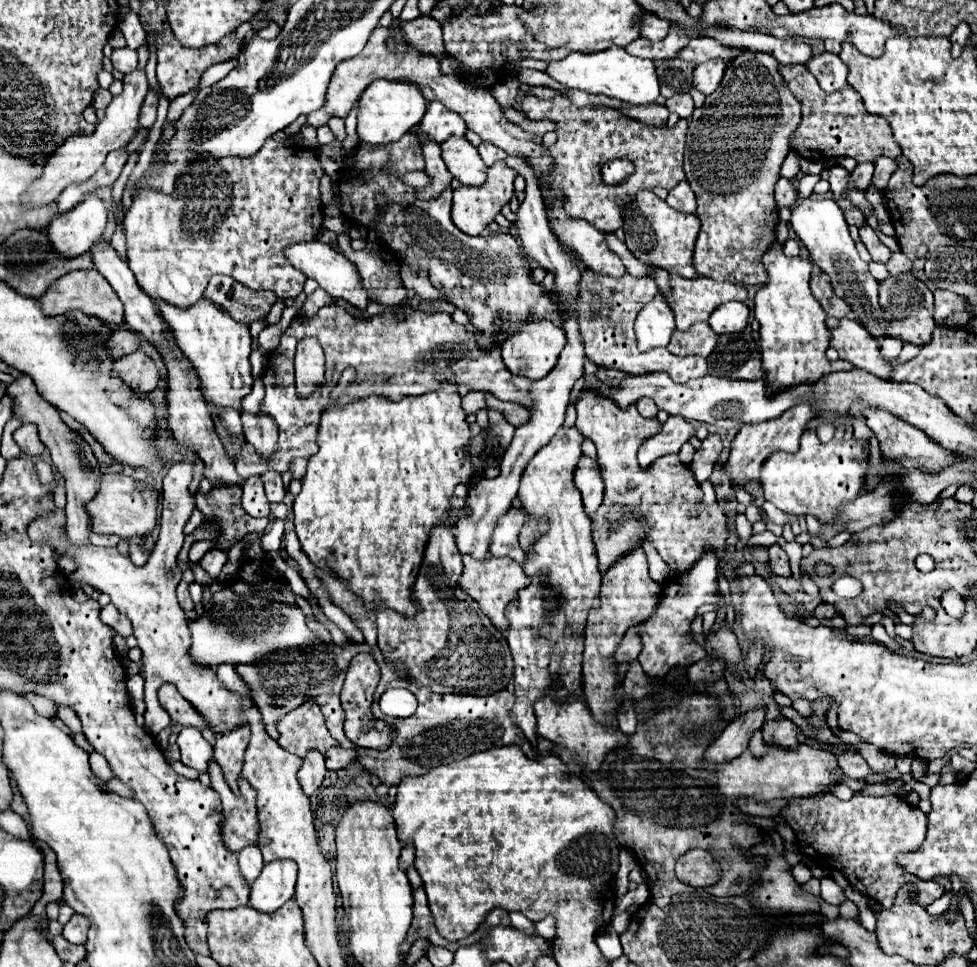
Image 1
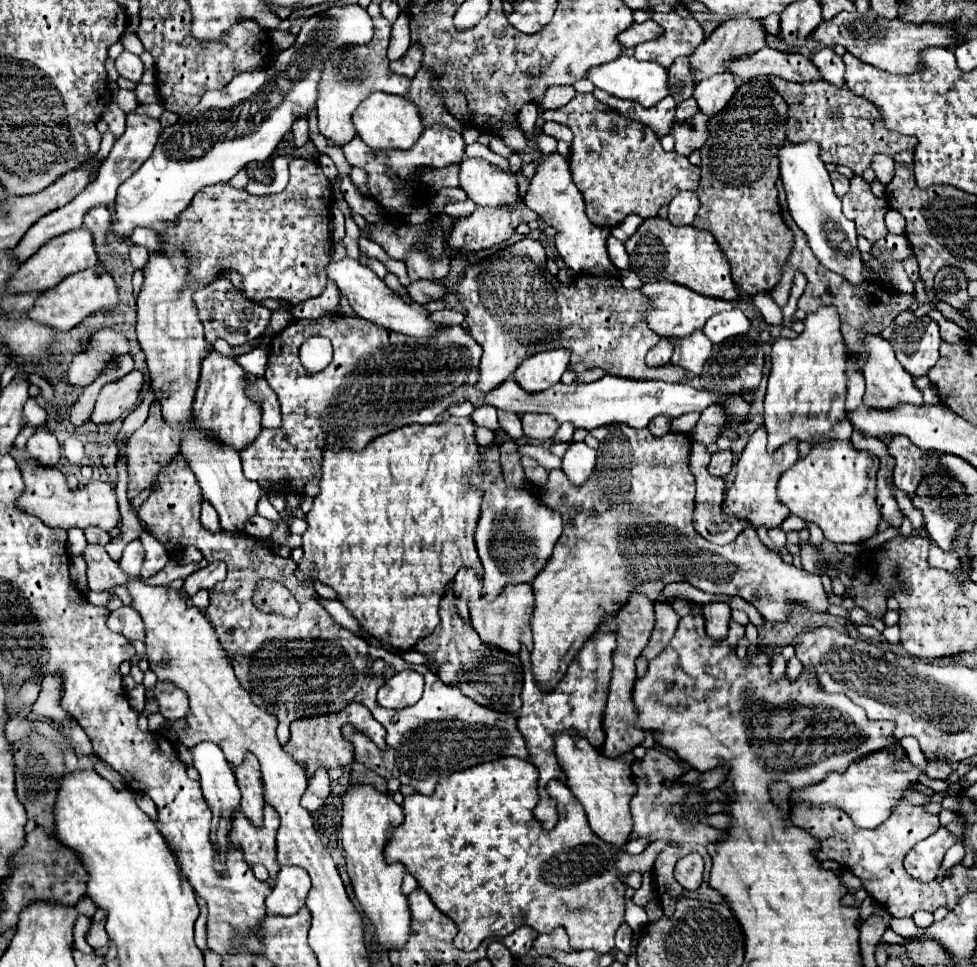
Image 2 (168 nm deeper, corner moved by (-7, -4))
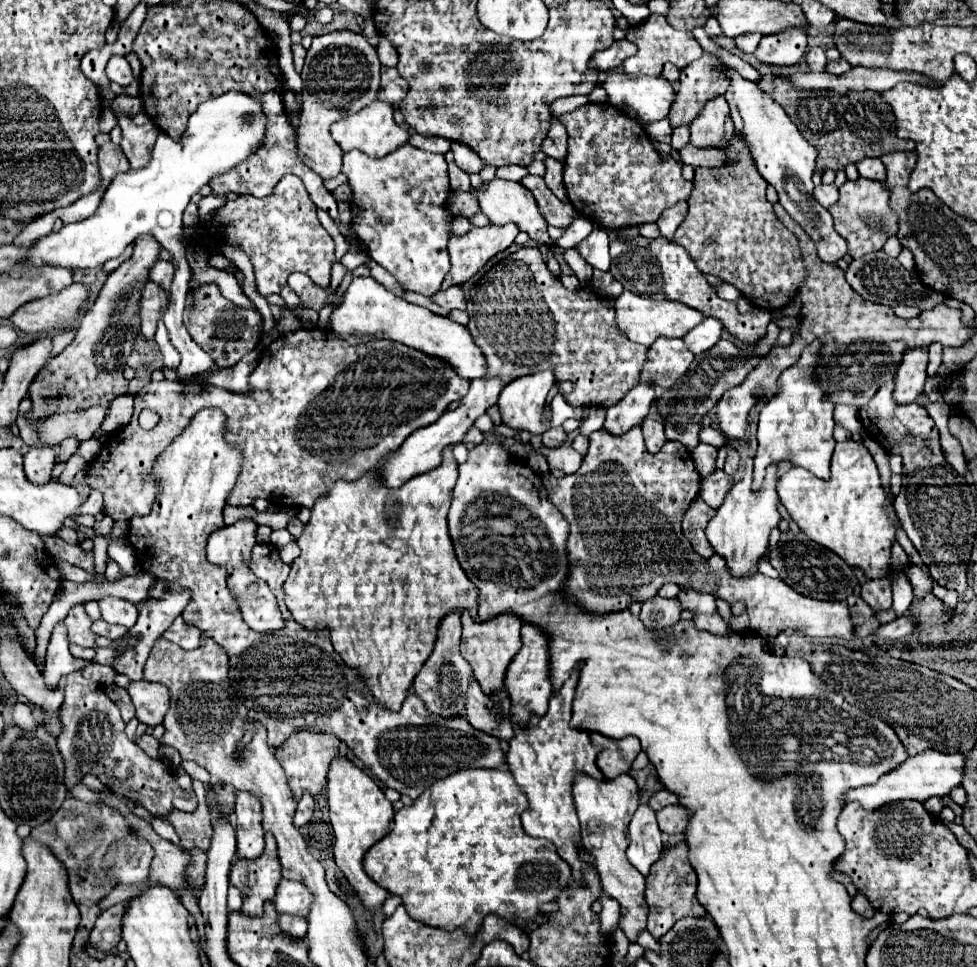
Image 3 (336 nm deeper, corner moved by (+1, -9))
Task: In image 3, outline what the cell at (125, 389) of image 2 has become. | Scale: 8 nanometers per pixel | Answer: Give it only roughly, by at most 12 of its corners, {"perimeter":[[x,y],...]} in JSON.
{"perimeter":[[110,403],[56,413],[38,425],[40,439],[58,445],[70,435],[86,441]]}

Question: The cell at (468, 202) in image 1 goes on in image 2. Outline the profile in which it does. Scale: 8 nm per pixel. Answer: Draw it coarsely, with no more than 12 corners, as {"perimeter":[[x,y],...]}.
{"perimeter":[[482,208],[456,220],[450,250],[478,252],[508,240],[536,212]]}

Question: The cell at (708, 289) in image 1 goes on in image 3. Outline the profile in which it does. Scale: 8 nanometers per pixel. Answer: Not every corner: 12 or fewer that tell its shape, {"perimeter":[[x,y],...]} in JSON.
{"perimeter":[[616,299],[618,329],[650,347],[684,337],[704,319],[678,301]]}

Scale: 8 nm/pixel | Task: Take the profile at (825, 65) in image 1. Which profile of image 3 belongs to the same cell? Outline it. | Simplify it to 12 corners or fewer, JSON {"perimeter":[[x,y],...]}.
{"perimeter":[[822,47],[806,53],[810,71],[826,71],[826,55]]}

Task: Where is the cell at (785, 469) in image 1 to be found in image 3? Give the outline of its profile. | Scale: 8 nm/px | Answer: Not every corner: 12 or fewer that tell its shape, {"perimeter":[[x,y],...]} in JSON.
{"perimeter":[[838,443],[830,479],[792,467],[778,479],[812,541],[866,573],[862,599],[892,607],[896,525],[878,467]]}

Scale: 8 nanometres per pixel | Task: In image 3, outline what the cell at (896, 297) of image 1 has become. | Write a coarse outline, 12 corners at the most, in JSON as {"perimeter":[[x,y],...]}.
{"perimeter":[[928,347],[904,351],[896,401],[912,403],[924,389]]}

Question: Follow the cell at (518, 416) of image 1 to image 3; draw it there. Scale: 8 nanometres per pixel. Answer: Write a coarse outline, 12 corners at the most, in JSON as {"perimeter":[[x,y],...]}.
{"perimeter":[[562,427],[542,433],[544,447],[560,447],[566,441]]}

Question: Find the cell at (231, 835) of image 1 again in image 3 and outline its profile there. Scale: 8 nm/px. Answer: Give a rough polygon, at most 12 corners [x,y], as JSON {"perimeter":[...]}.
{"perimeter":[[266,833],[264,853],[236,857],[230,883],[248,889],[244,913],[260,915],[282,879],[276,841]]}

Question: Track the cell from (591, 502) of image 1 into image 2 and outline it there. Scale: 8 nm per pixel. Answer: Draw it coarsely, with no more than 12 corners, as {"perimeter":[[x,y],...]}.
{"perimeter":[[572,442],[562,470],[572,484],[584,484],[594,472],[596,450]]}

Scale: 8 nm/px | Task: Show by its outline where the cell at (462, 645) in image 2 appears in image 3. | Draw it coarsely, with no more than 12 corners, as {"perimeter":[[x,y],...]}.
{"perimeter":[[472,677],[466,691],[470,725],[510,739],[506,687],[486,695]]}

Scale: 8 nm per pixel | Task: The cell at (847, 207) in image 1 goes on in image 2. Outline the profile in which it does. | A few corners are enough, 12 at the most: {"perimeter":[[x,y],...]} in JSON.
{"perimeter":[[862,176],[850,180],[842,212],[870,242],[888,234],[886,198]]}

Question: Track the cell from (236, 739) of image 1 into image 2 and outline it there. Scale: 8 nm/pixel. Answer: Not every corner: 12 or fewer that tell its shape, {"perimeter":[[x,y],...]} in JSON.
{"perimeter":[[256,756],[234,768],[240,810],[256,828],[264,820],[264,788]]}

